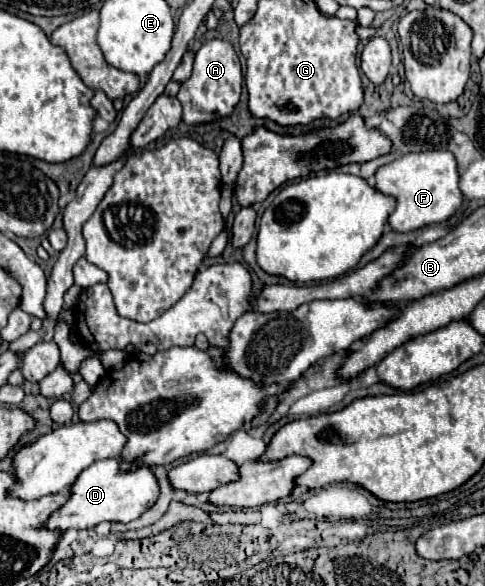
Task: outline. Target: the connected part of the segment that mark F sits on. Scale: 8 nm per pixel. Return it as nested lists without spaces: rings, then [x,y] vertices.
[[[427,151],[407,153],[393,163],[387,163],[375,173],[375,189],[383,195],[393,195],[397,209],[389,215],[387,223],[397,233],[409,233],[433,223],[447,221],[463,203],[459,191],[459,175],[453,153],[449,151]]]

